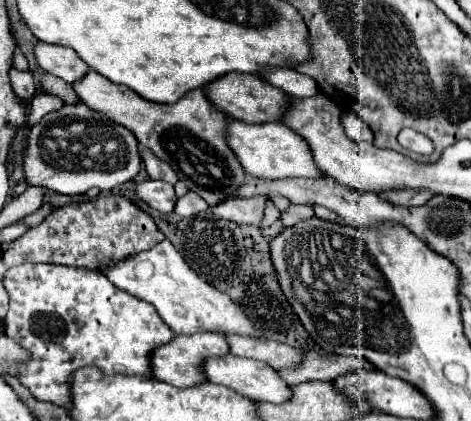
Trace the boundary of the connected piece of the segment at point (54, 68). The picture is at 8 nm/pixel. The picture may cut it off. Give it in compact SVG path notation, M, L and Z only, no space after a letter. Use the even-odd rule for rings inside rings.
M38 41L34 45L34 57L36 57L38 65L46 73L64 79L66 83L74 83L76 79L80 79L90 69L76 55L74 49L68 49L68 47L62 47L62 45L44 43L44 41Z

